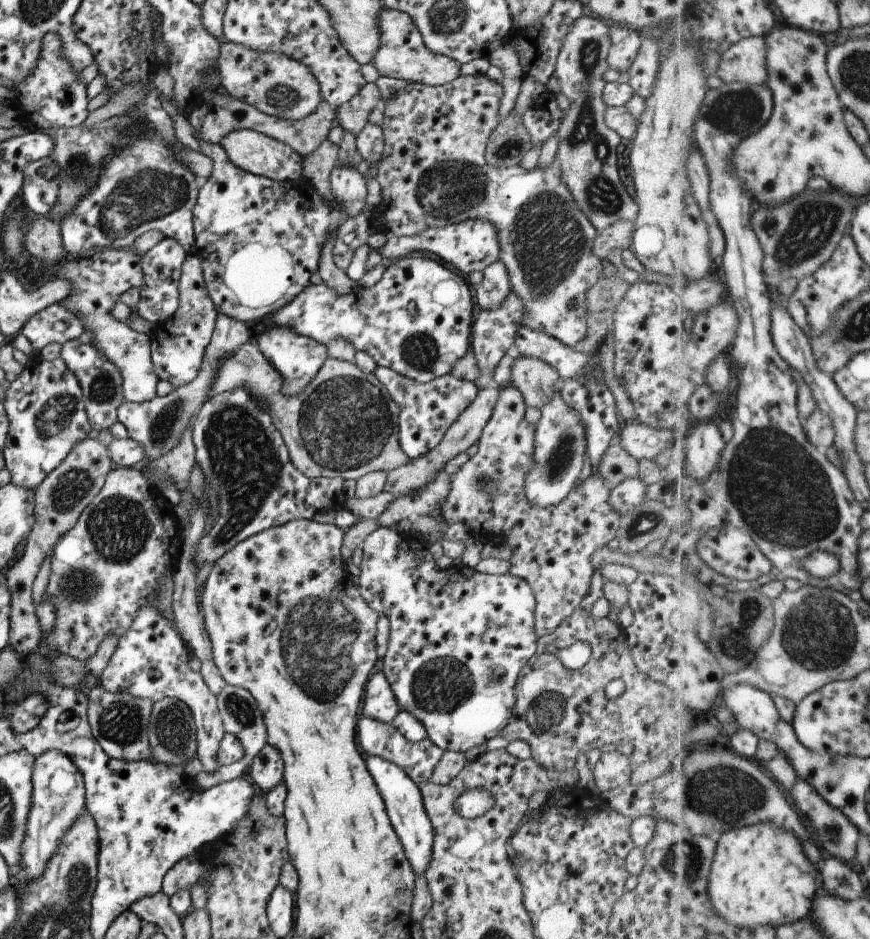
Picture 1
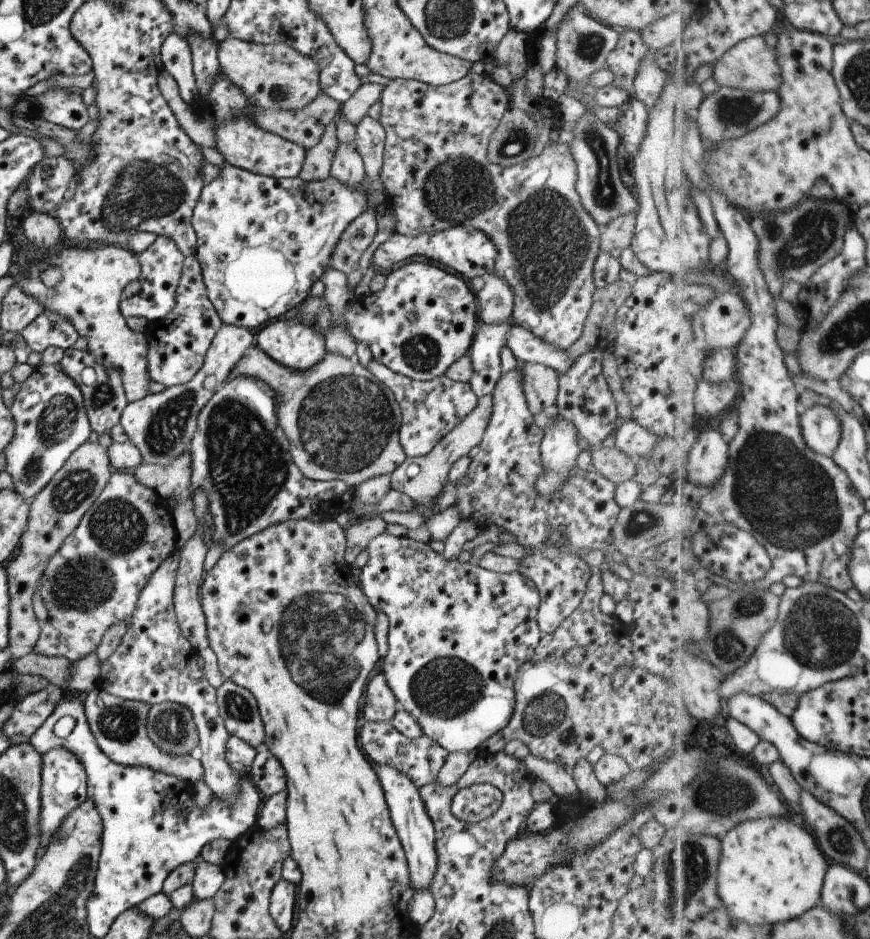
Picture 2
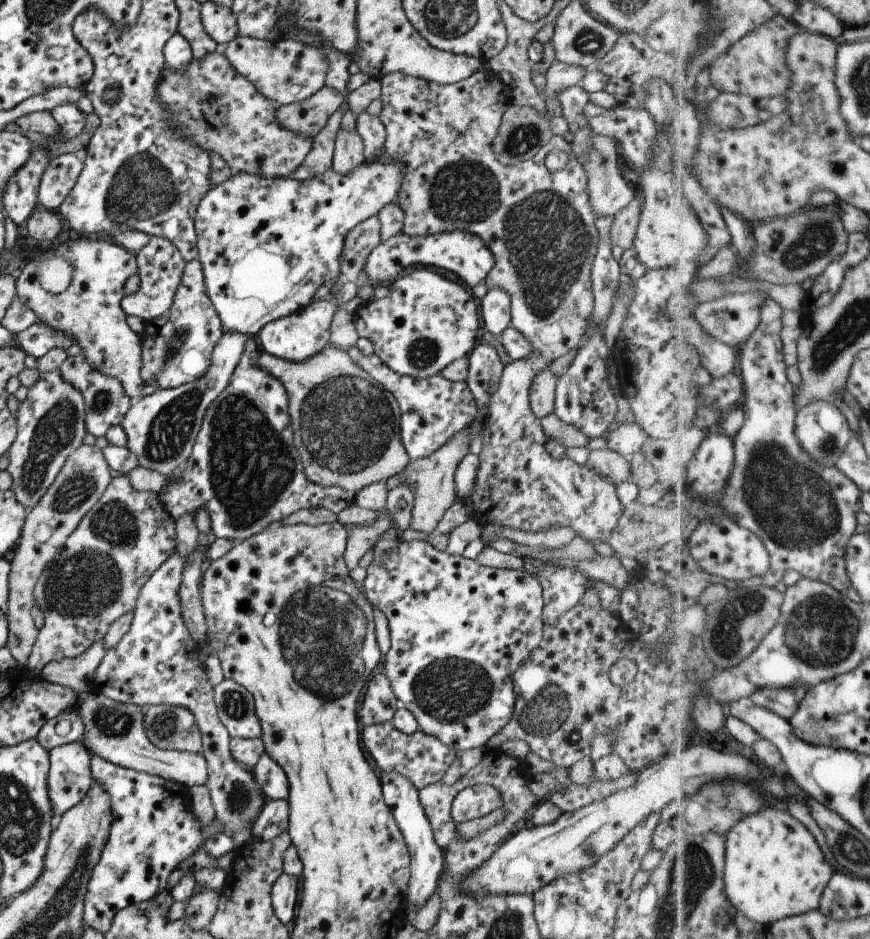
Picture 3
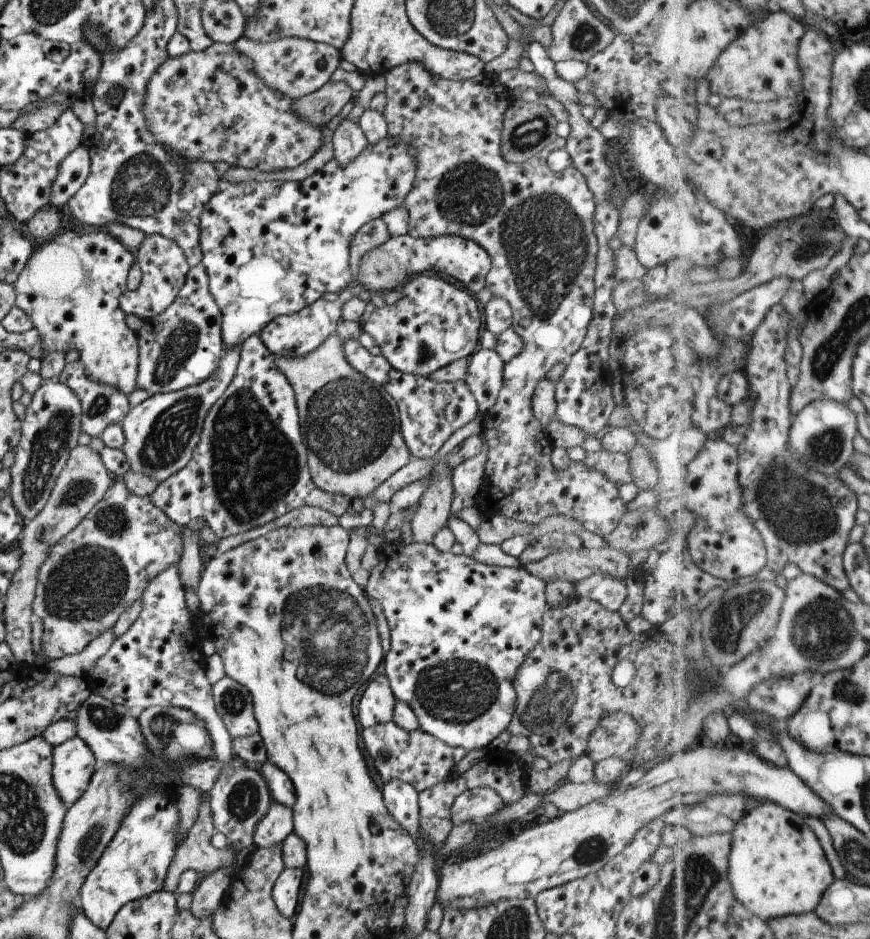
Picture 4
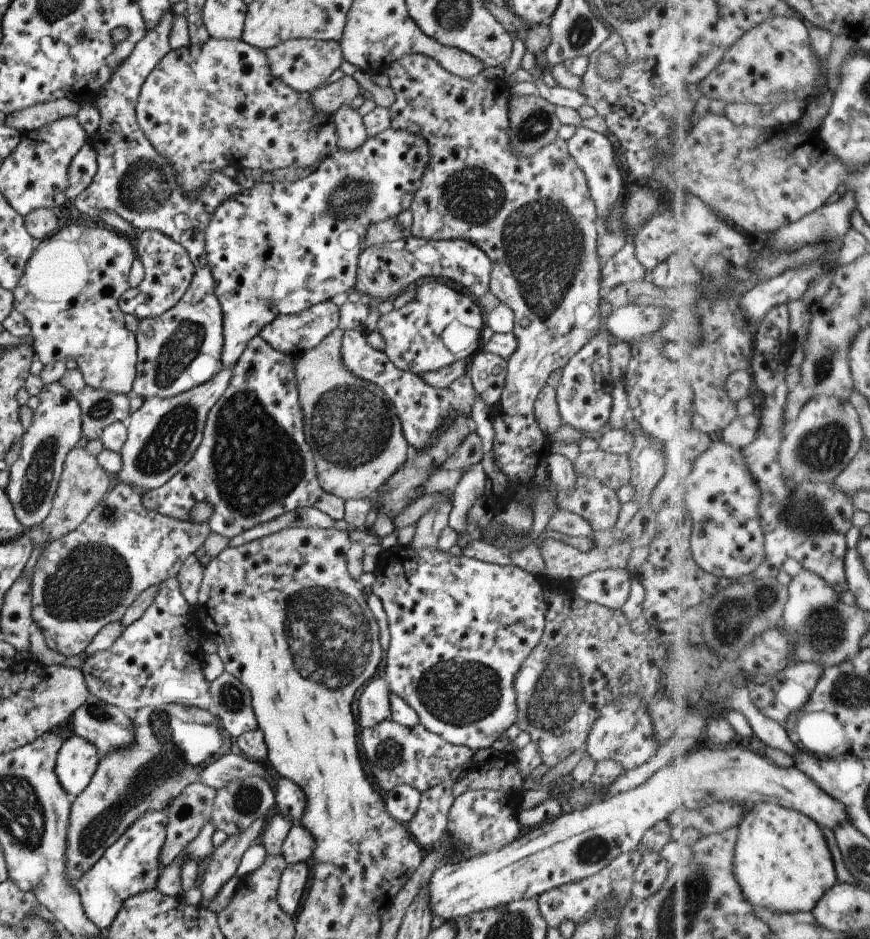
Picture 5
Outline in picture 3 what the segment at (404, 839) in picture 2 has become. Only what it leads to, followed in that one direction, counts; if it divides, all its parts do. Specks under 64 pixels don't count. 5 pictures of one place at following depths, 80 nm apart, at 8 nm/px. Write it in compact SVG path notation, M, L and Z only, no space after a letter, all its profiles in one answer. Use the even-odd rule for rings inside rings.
M393 771L382 774L379 780L383 802L390 810L391 816L407 845L410 856L410 873L408 885L406 886L407 906L419 908L436 892L437 883L442 874L441 868L443 868L442 850L434 843L429 823L418 799L418 790L404 776Z

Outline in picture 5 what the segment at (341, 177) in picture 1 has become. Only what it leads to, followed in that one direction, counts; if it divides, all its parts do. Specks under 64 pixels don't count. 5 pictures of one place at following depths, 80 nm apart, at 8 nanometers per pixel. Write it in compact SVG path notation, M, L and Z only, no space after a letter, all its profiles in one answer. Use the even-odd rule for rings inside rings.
M349 105L339 107L337 112L331 114L337 133L337 149L350 151L361 146L368 137L362 123L362 117Z

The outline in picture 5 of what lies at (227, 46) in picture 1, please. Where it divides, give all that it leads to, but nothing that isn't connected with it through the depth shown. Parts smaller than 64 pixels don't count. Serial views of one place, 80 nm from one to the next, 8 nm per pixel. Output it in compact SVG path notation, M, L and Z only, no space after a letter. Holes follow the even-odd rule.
M291 39L261 51L264 52L272 77L300 93L315 90L343 60L341 47L337 41Z

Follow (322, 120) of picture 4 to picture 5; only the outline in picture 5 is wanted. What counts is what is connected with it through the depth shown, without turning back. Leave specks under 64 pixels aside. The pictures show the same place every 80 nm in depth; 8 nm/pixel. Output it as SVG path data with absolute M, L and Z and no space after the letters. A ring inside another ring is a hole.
M343 75L335 82L311 91L310 101L318 111L331 115L357 96L358 87L352 75Z

